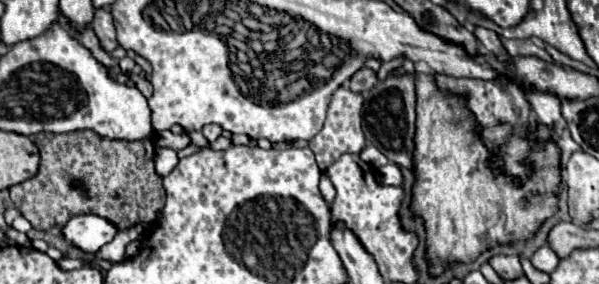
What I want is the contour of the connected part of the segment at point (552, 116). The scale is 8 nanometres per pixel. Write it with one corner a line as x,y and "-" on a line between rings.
528,91
528,101
534,109
536,119
544,125
556,125
560,121
560,101
552,93

